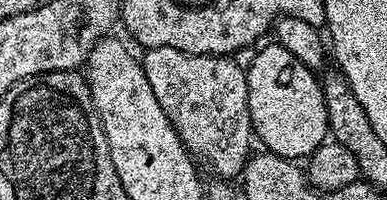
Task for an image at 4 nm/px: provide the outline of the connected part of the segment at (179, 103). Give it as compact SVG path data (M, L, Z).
M149 47L143 54L142 66L146 81L150 81L150 89L154 89L154 97L158 105L162 105L166 117L174 125L185 147L201 164L209 163L220 174L217 176L239 176L254 151L246 71L240 68L232 57L226 55L195 55L170 47Z

